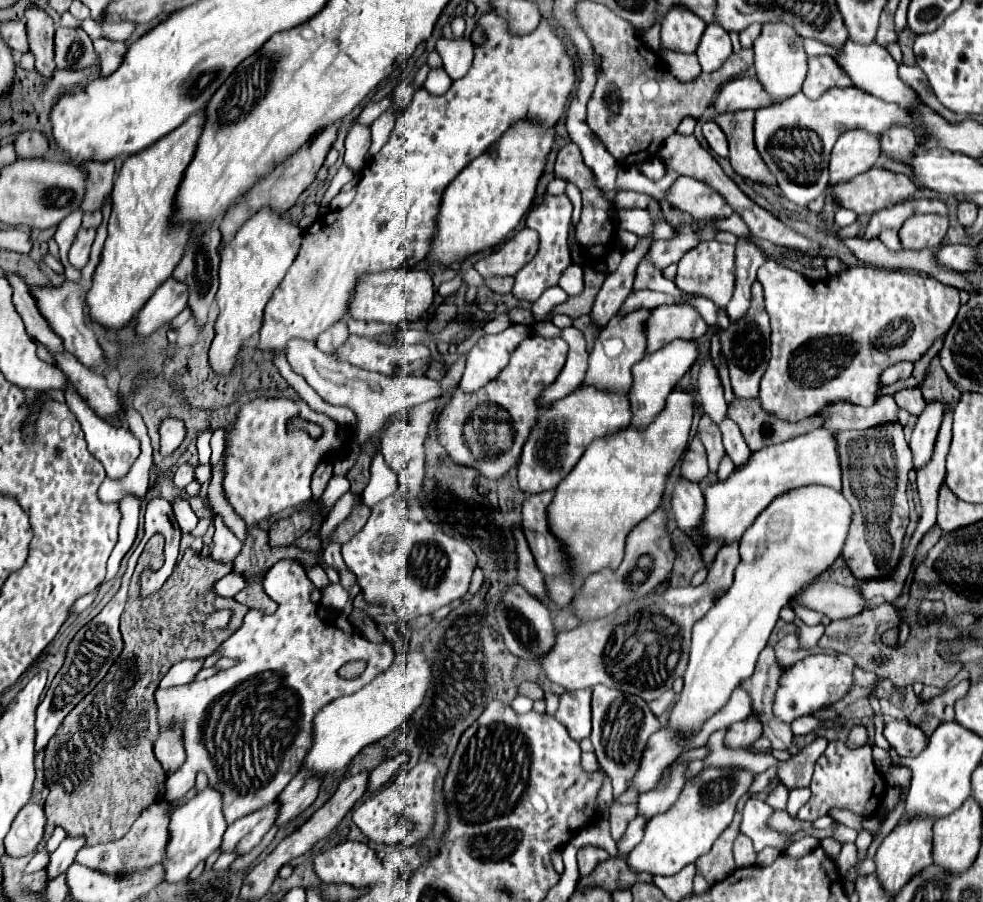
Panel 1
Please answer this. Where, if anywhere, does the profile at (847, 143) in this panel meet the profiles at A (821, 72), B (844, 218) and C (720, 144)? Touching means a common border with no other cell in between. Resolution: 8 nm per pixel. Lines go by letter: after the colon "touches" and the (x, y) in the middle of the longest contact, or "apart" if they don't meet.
A: apart
B: apart
C: apart

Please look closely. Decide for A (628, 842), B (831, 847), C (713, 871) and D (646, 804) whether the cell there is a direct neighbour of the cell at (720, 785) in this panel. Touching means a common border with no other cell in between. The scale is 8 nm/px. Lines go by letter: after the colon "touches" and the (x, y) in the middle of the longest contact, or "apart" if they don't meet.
A: touches (640, 841)
B: apart
C: touches (722, 831)
D: touches (672, 805)

